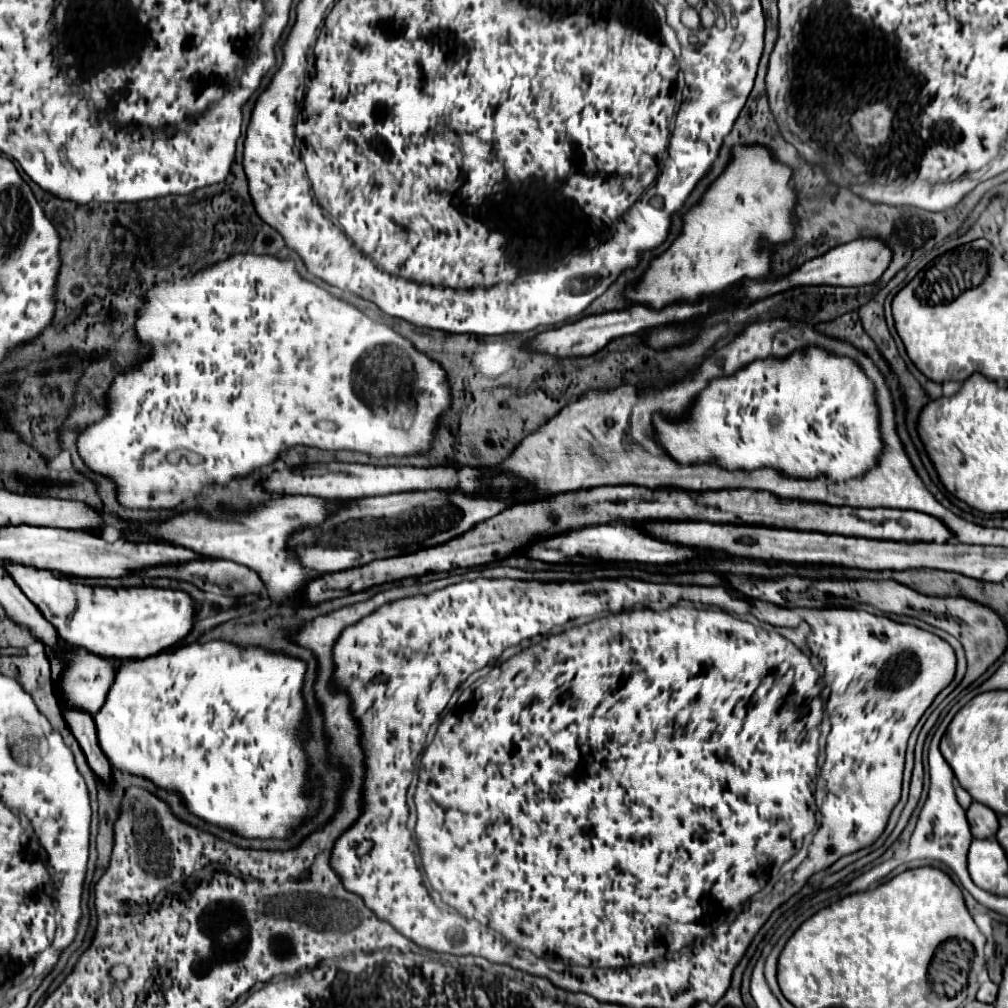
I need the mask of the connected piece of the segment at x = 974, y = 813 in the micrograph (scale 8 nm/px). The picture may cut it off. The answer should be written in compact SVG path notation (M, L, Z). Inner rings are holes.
M973 801L971 807L967 809L967 821L969 821L973 837L977 837L977 839L995 837L997 827L999 827L995 811L985 807L983 803L977 803L977 801Z

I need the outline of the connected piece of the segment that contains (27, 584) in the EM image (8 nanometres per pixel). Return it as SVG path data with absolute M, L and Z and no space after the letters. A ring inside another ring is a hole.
M1 561L15 583L43 617L55 627L59 639L69 647L87 649L107 659L145 659L167 651L187 639L197 623L197 605L193 597L179 589L157 587L91 587L73 583L47 569L31 569L29 565L13 565Z

